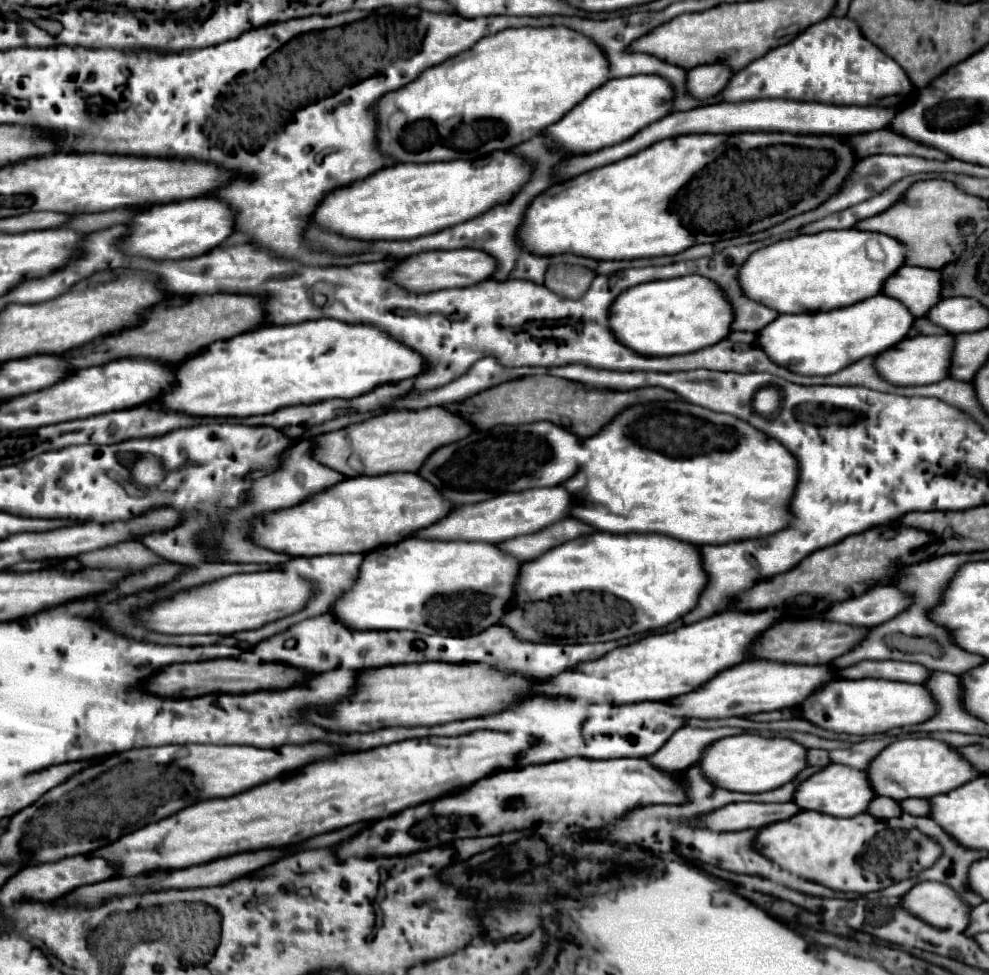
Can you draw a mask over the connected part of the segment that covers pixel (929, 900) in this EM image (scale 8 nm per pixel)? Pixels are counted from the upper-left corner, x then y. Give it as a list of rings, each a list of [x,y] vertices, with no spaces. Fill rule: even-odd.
[[[920,881],[904,895],[904,909],[938,929],[966,931],[970,925],[970,905],[964,905],[956,891],[936,881]],[[930,883],[930,885],[924,885]]]

